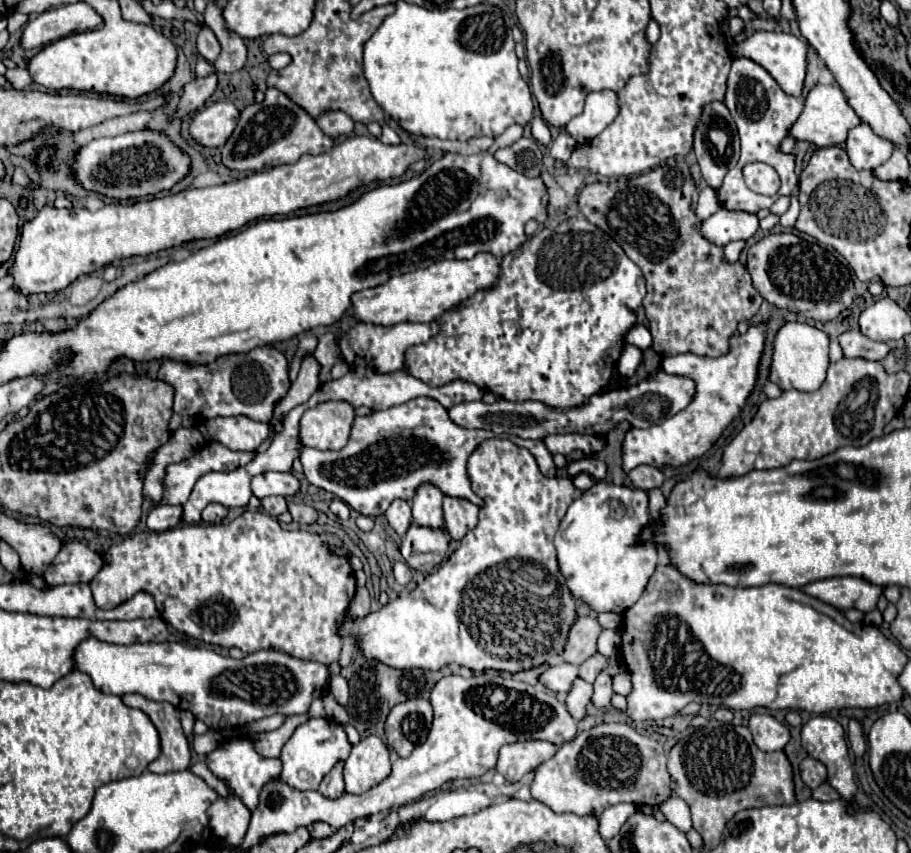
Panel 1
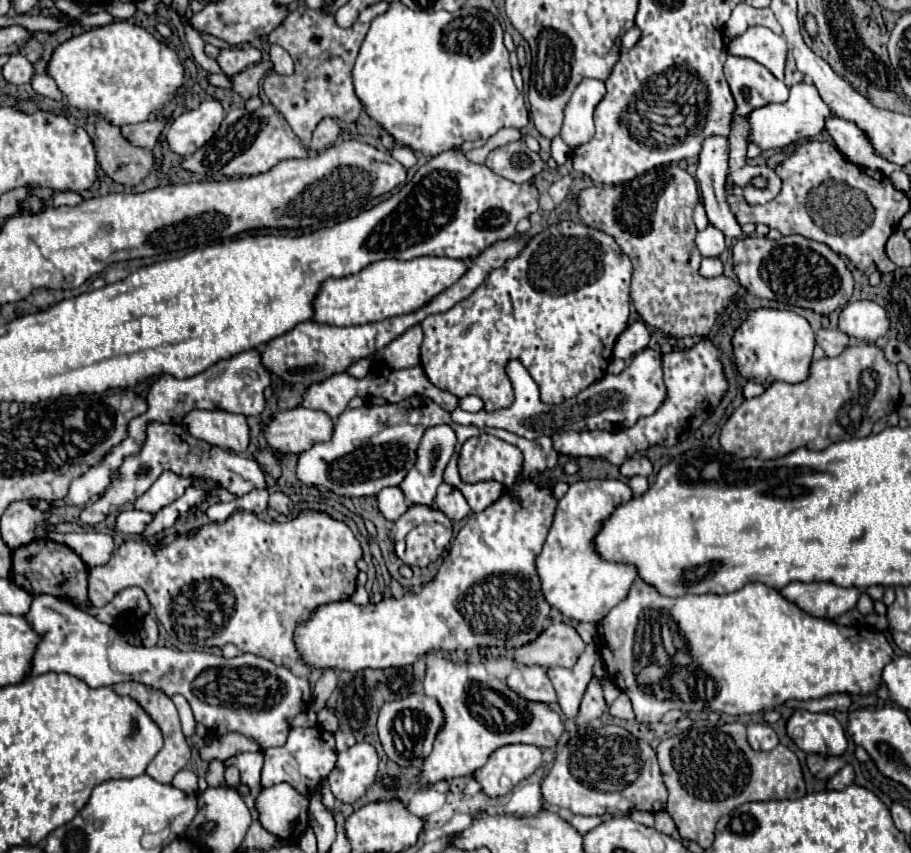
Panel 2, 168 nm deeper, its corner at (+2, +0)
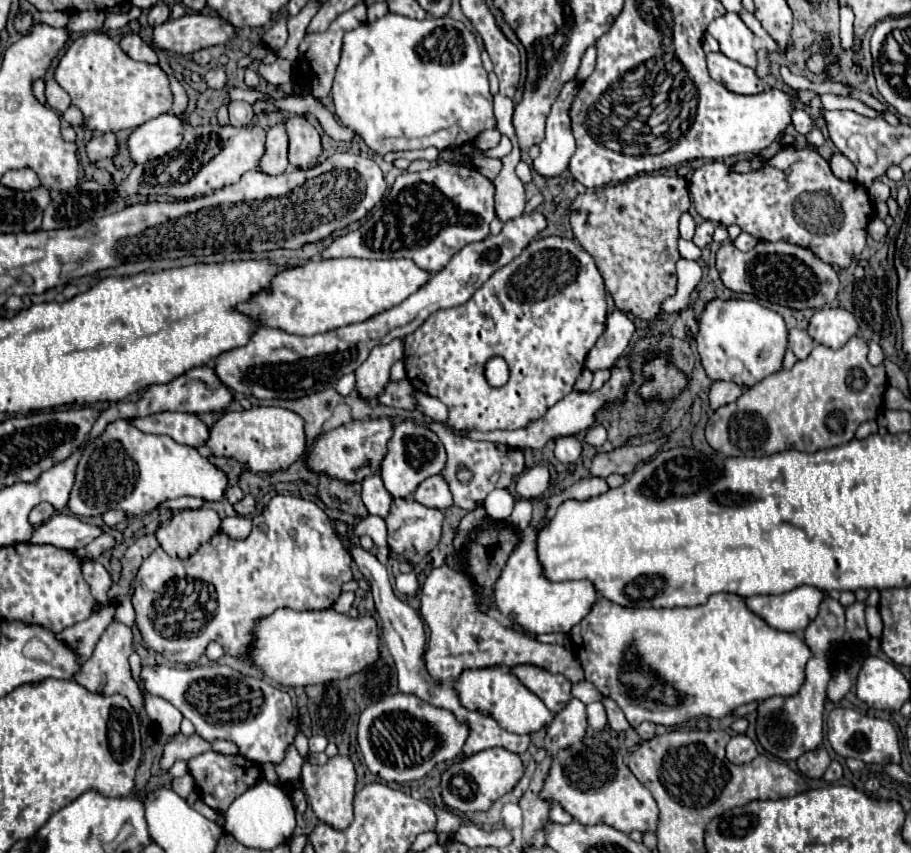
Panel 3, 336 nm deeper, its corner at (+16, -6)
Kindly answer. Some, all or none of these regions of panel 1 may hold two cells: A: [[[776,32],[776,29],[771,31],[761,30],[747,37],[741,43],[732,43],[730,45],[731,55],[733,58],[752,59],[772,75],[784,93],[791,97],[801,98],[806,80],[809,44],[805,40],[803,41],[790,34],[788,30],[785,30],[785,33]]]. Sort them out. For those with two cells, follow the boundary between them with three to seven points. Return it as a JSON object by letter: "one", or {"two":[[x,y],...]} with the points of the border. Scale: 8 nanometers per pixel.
{"A":"one"}

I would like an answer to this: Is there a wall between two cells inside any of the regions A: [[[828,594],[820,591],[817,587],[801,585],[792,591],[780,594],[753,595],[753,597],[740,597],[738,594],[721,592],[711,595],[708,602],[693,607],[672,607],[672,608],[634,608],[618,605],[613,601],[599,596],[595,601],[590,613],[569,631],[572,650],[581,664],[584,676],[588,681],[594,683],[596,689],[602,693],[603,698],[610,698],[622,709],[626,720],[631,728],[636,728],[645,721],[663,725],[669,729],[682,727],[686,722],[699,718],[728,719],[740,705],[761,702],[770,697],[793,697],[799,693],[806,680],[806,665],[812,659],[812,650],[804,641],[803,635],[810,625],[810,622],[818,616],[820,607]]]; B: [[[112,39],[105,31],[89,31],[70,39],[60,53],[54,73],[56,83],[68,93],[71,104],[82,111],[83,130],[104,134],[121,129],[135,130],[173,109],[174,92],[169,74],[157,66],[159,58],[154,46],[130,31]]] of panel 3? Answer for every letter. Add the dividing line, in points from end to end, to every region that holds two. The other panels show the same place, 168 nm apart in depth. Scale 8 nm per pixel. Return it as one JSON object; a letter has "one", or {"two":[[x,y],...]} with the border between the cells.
{"A":{"two":[[746,598],[747,606],[774,628],[788,630],[802,637]]},"B":{"two":[[118,38],[119,46],[129,56],[136,60],[156,64]]}}

